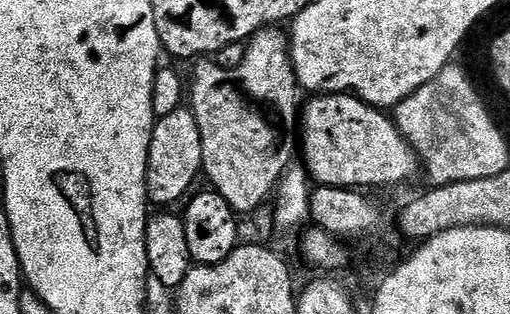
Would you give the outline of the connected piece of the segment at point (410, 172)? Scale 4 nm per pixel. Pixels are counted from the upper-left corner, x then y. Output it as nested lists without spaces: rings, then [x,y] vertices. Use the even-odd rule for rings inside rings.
[[[319,94],[309,99],[311,102],[300,110],[300,138],[302,134],[302,162],[307,175],[320,186],[345,186],[347,188],[367,188],[366,186],[398,186],[401,182],[410,182],[420,174],[420,163],[412,153],[406,137],[398,131],[398,126],[389,113],[383,112],[377,106],[369,106],[363,98],[355,98],[352,94]]]

